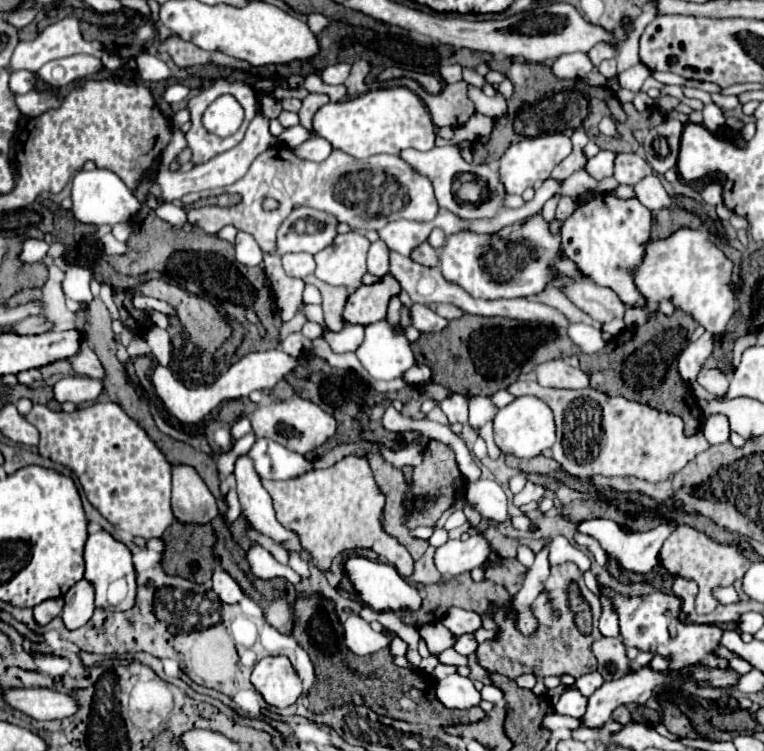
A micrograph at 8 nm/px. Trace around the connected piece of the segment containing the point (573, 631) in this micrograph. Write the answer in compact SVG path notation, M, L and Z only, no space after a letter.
M549 579L545 591L533 601L533 615L537 619L537 631L529 637L521 635L521 631L517 631L517 627L513 627L513 619L511 613L503 607L497 607L495 611L489 613L489 617L495 621L497 625L497 637L491 641L485 641L479 645L477 649L477 661L481 667L485 667L491 673L503 673L511 679L515 679L521 673L533 673L539 679L547 677L547 675L573 675L575 679L591 673L597 669L597 659L593 655L593 651L589 651L589 647L601 639L603 635L599 633L599 629L593 629L593 633L589 637L581 635L573 623L573 613L567 605L567 583L557 581L557 579Z

